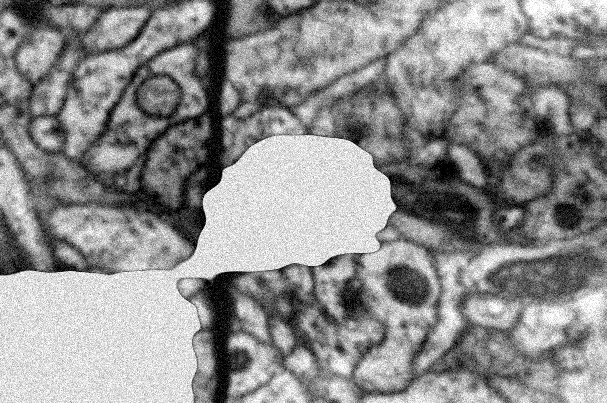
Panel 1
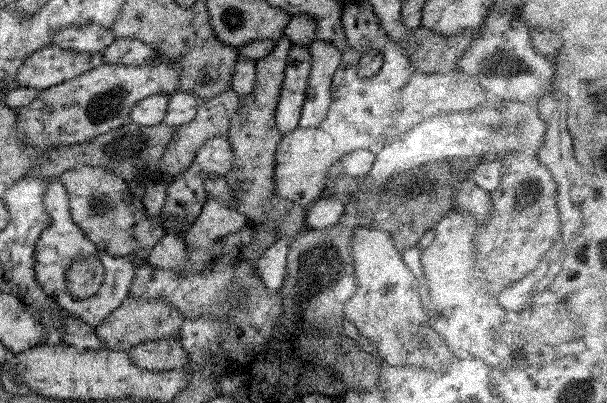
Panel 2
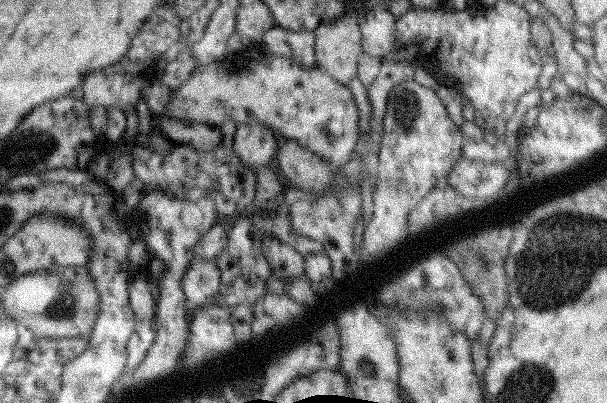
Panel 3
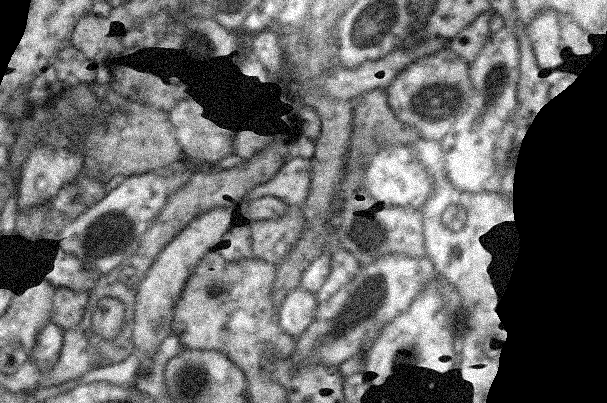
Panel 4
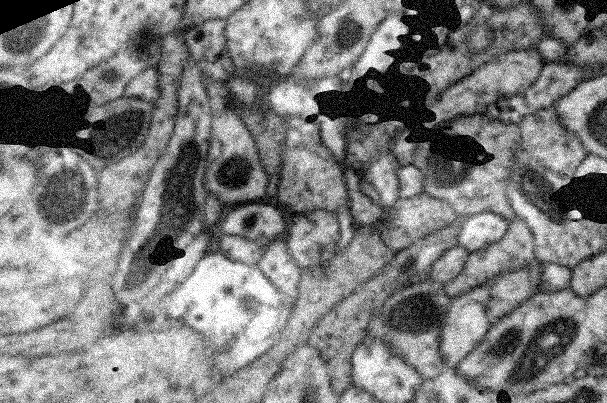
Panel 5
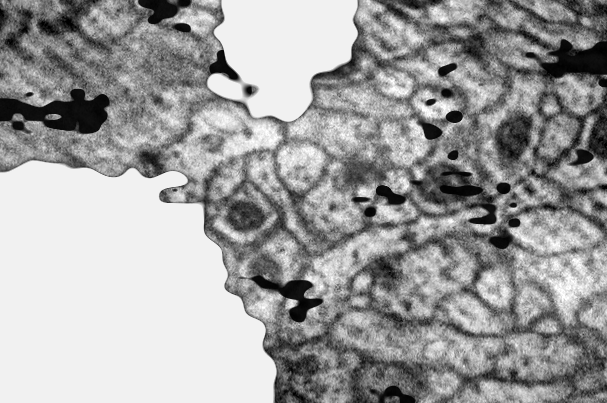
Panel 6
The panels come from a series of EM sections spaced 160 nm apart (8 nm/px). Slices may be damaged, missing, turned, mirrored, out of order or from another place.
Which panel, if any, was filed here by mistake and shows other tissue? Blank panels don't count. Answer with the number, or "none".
3

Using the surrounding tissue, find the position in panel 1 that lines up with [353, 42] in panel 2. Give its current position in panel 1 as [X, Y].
[360, 343]

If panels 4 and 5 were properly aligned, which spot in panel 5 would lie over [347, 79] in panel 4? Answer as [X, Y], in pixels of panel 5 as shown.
[272, 319]

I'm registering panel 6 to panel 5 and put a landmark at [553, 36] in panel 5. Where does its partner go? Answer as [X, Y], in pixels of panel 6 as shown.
[597, 244]

